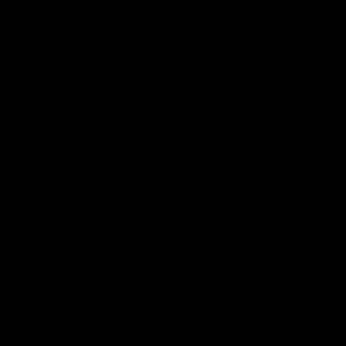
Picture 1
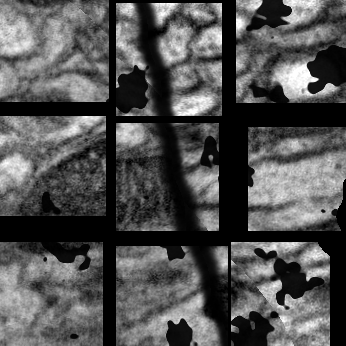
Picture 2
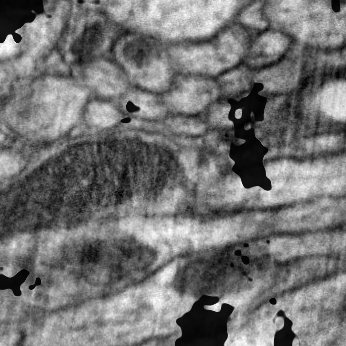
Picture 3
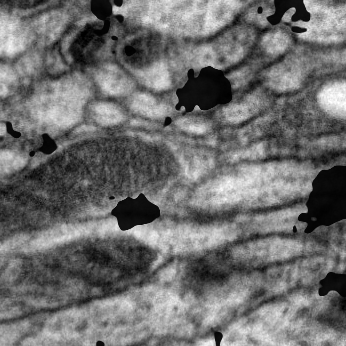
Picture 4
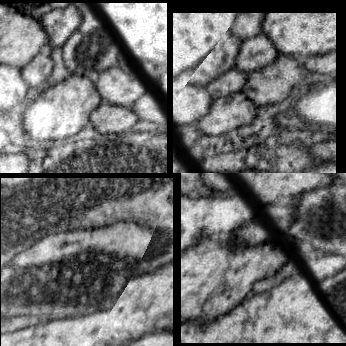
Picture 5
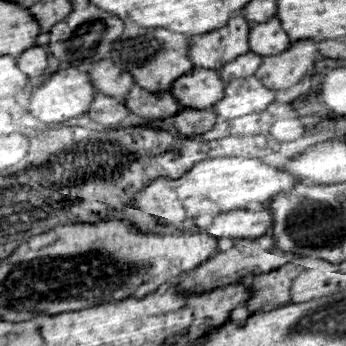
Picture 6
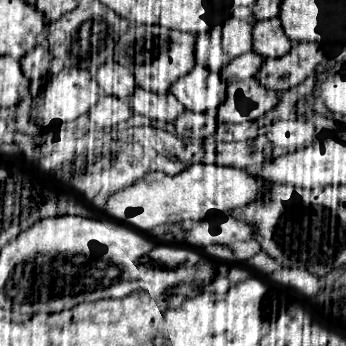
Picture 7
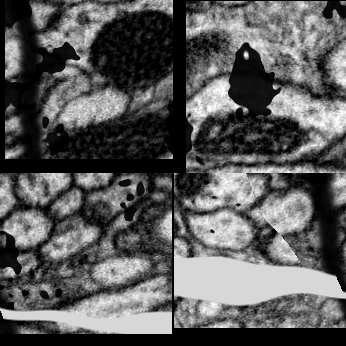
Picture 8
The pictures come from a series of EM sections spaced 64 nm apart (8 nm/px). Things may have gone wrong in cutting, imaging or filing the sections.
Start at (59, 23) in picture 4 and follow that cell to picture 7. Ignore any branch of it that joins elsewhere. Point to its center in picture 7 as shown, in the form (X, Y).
(58, 1)

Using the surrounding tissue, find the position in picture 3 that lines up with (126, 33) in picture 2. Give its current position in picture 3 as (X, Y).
(128, 48)

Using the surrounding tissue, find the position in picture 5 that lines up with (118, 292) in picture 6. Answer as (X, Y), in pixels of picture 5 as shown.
(106, 303)

